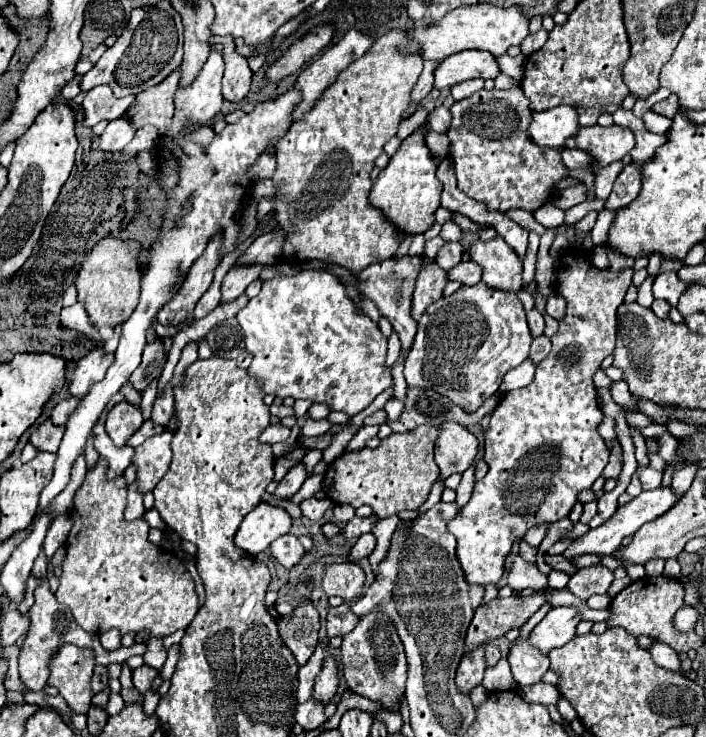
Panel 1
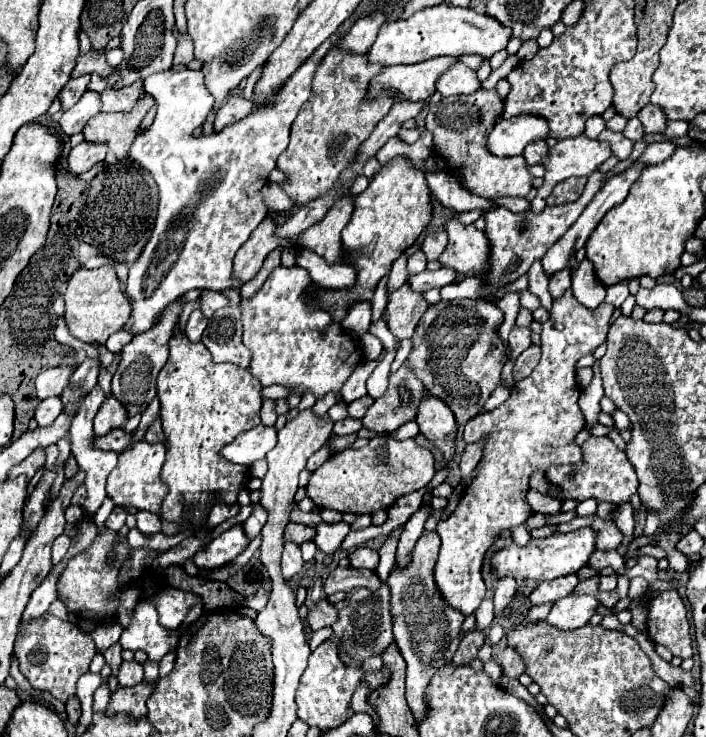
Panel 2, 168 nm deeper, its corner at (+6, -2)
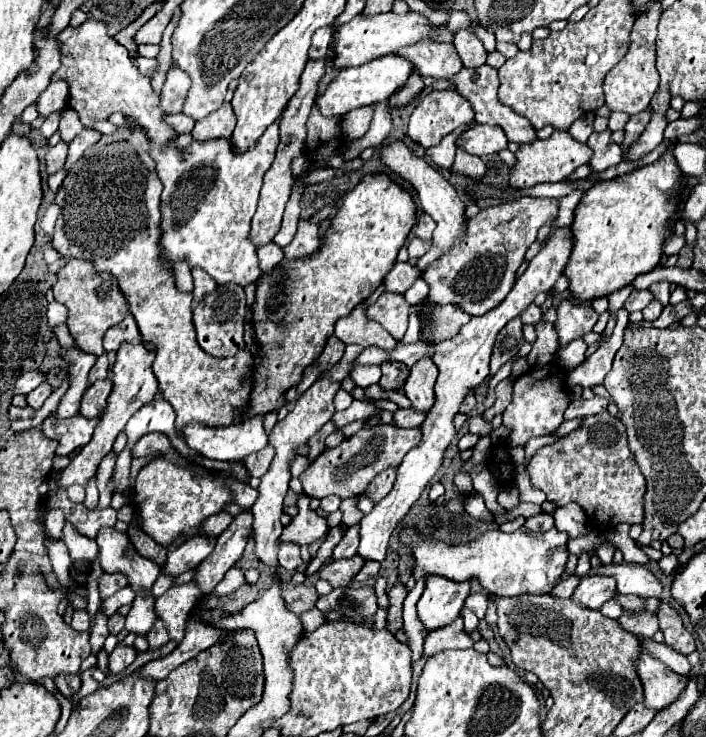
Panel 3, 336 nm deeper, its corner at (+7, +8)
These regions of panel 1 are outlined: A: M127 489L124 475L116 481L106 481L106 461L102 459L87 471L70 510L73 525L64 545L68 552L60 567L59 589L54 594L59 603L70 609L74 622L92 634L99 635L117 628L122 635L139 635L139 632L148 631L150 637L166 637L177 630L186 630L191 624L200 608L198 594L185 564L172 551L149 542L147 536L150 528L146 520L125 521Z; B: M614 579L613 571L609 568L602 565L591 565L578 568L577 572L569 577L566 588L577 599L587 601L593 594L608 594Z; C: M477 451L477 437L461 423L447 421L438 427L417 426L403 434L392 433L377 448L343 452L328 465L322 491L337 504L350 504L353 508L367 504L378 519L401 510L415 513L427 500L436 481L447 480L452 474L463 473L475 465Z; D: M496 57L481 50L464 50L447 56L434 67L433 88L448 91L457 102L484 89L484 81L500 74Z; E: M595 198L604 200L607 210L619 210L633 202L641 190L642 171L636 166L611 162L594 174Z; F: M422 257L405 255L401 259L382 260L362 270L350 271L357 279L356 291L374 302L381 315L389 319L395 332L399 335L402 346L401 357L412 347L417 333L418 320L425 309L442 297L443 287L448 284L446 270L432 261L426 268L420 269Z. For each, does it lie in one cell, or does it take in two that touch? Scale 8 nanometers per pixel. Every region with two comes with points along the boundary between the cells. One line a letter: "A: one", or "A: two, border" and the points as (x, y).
A: one
B: one
C: two, border (438, 427), (433, 443), (433, 459), (437, 466), (438, 480)
D: two, border (484, 80), (481, 77), (472, 77), (455, 83), (447, 90)
E: two, border (626, 166), (613, 182), (610, 194), (605, 201)
F: two, border (420, 269), (413, 282), (409, 307), (409, 315), (417, 322)

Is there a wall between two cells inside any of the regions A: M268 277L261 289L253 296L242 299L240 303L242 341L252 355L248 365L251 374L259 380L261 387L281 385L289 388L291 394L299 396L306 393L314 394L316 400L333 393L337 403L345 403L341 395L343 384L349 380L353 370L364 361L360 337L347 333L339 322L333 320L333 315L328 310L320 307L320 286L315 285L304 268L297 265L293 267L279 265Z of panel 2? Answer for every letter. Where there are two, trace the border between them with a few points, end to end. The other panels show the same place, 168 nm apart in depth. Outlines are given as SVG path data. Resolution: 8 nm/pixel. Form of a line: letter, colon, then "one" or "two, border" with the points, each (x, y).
A: one

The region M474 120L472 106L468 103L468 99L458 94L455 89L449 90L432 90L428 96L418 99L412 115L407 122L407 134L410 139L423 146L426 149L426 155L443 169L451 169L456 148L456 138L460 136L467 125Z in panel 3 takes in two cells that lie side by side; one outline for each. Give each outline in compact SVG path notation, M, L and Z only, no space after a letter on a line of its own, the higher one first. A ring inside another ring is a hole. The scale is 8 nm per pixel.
M455 89L449 90L432 90L428 96L418 99L412 115L407 122L407 134L410 139L423 146L426 150L436 146L440 140L454 132L460 126L467 126L474 120L472 106L468 103L468 99L458 94Z
M467 126L456 128L454 132L444 136L436 146L426 150L426 155L436 164L436 166L443 169L451 169L457 151L455 144L456 138L460 136L464 130L467 130L466 128Z

